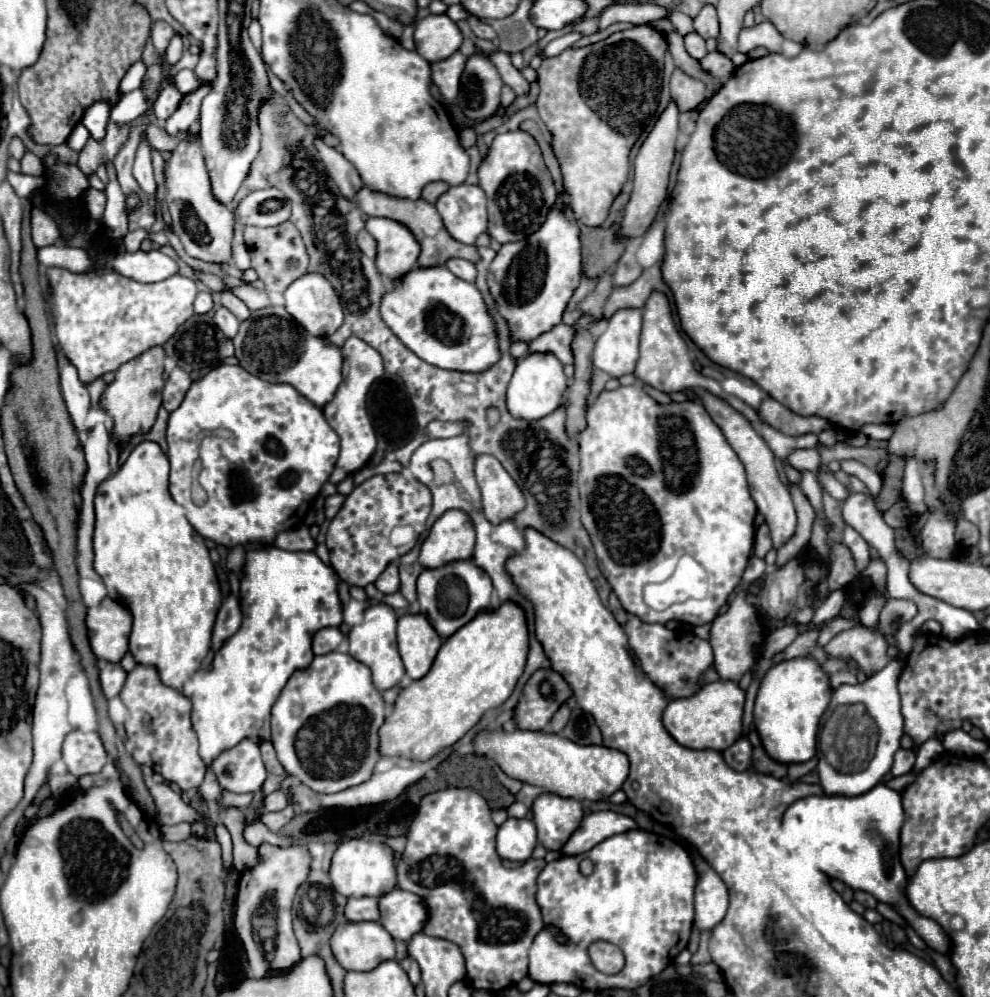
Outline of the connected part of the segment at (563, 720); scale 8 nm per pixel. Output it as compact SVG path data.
M565 704L565 706L561 706L561 710L557 710L557 714L553 716L553 720L549 722L549 730L551 732L561 732L563 728L565 728L565 724L567 724L567 720L569 720L569 714L571 714L571 708Z

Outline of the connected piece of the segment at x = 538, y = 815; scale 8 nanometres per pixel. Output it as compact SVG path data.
M541 794L533 802L537 840L547 850L561 850L583 820L581 802L557 794Z

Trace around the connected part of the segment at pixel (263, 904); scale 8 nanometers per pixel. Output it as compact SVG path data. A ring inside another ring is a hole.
M265 842L257 850L261 860L239 876L235 900L235 932L243 942L249 960L249 974L253 978L263 978L267 970L291 968L301 960L299 944L291 928L291 906L299 884L303 884L309 876L311 854L301 844L279 848Z

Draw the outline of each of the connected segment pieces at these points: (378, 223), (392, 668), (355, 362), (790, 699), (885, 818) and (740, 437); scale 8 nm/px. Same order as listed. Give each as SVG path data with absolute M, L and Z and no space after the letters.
M369 218L365 228L377 242L375 268L379 276L397 282L415 268L421 248L409 228L389 218Z
M379 602L375 606L369 606L365 610L365 620L361 624L353 626L351 632L349 632L349 654L353 658L357 658L357 662L361 662L361 664L371 668L373 682L375 682L377 690L381 690L381 692L393 688L395 684L399 684L399 680L405 674L403 660L401 660L399 650L397 650L395 628L397 628L397 614L395 614L395 610L389 604Z
M355 336L345 342L341 352L343 352L343 382L337 388L333 400L323 406L323 414L325 414L327 422L341 438L341 454L339 454L339 460L335 464L333 474L329 476L329 482L333 482L333 484L339 484L349 474L361 470L369 462L371 454L375 452L377 438L375 438L375 430L371 426L371 420L367 416L367 392L369 392L371 384L377 378L381 378L385 372L381 354L377 350L373 350L367 342L363 342Z
M811 656L791 658L771 666L759 684L753 708L753 722L765 752L781 764L811 760L817 752L817 730L831 694L829 674Z
M877 784L859 796L807 796L793 802L783 816L785 848L797 860L811 864L853 890L873 894L879 902L893 906L929 948L949 954L953 944L945 930L931 918L921 916L905 898L907 876L899 860L899 830L905 820L901 794Z
M699 392L697 394L701 404L705 406L705 410L709 412L709 416L713 418L713 422L721 428L721 432L725 434L727 442L731 444L731 448L737 452L737 456L741 458L745 472L747 472L747 482L749 482L749 490L751 490L751 498L757 504L757 510L765 516L765 522L771 530L771 538L773 538L773 548L781 548L793 534L795 534L795 524L797 524L797 516L795 516L795 508L793 508L793 500L789 490L785 488L785 484L779 480L777 474L777 466L775 466L775 456L769 450L767 442L757 434L757 430L751 426L751 422L737 412L731 404L727 404L725 400L709 394L709 392Z

